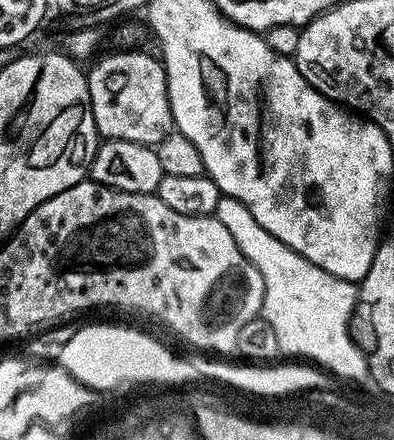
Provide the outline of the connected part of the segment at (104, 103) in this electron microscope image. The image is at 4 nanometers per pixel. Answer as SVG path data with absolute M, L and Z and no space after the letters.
M113 51L97 61L97 66L88 70L89 106L95 119L95 127L102 138L114 141L130 141L140 145L157 146L168 133L174 132L175 126L169 96L165 67L156 56L141 51Z

